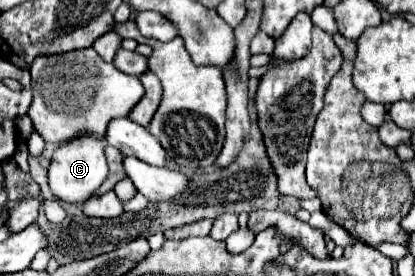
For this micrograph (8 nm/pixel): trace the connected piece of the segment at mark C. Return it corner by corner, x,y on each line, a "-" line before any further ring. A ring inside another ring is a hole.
79,134
77,138
63,142
49,166
49,186
51,192
71,204
83,204
93,196
93,192
103,184
107,176
107,160
105,160
105,142
101,138
95,138
93,134

